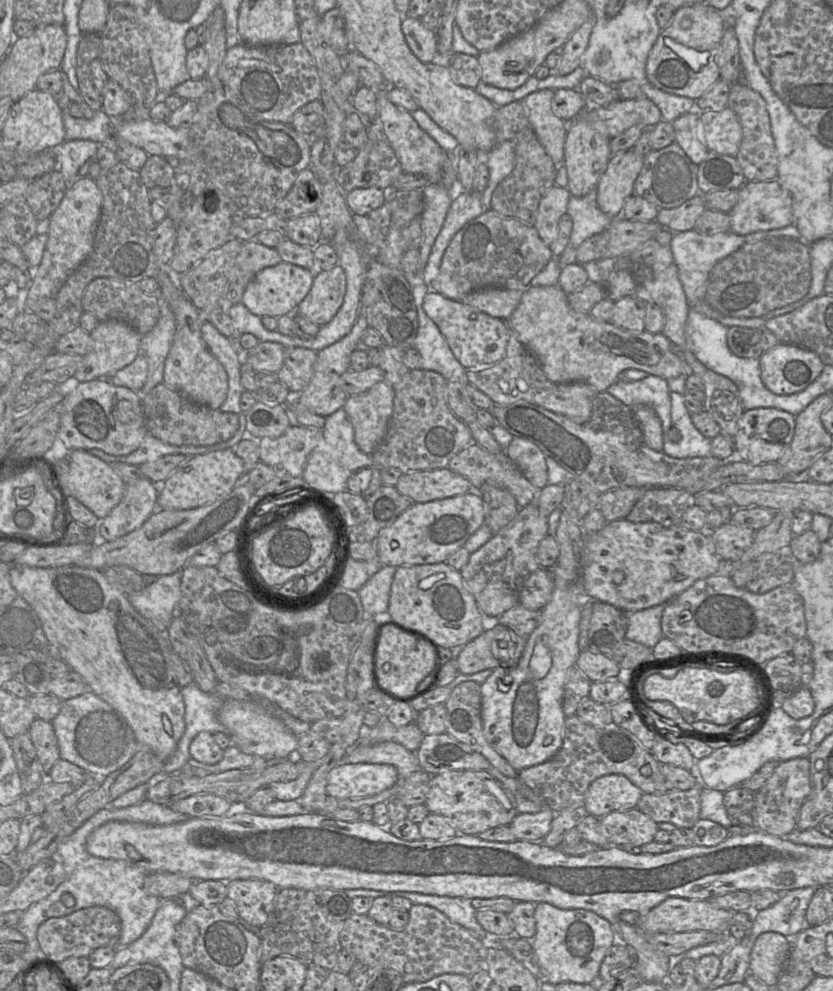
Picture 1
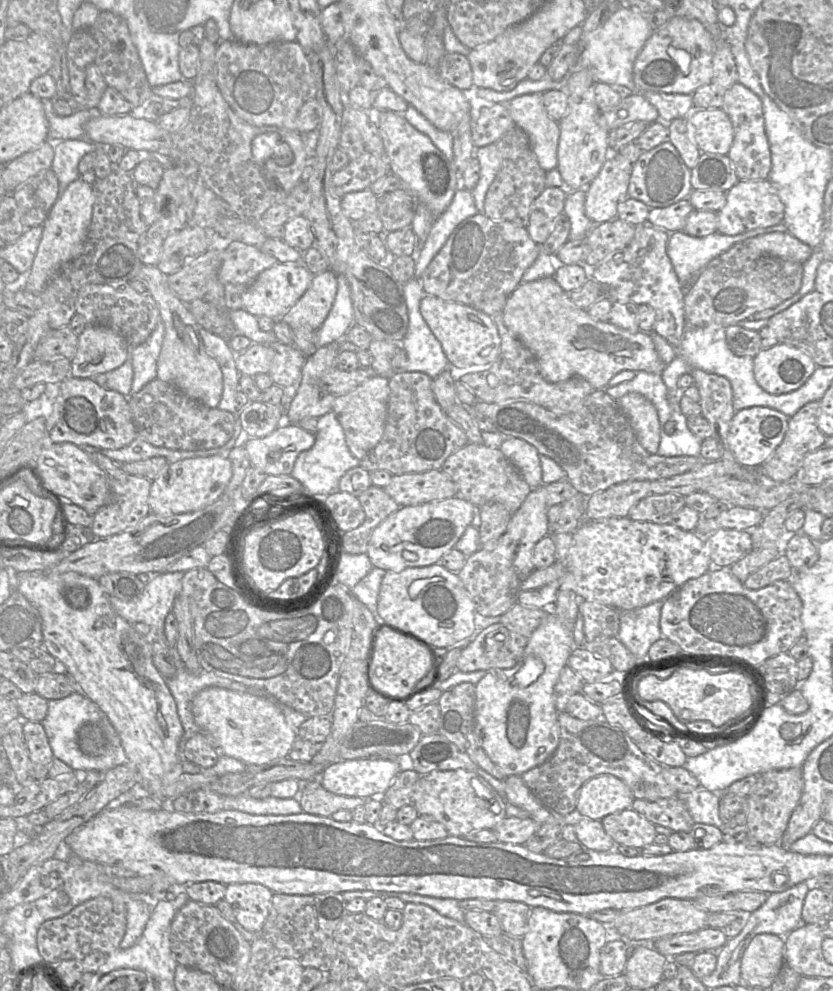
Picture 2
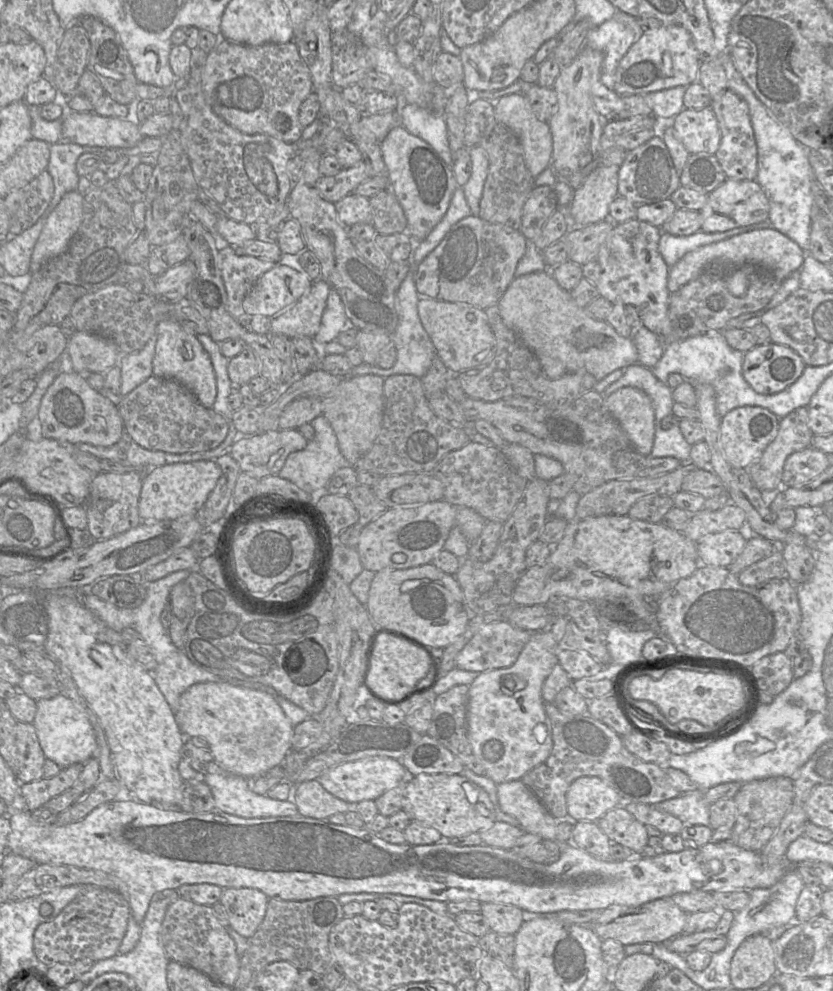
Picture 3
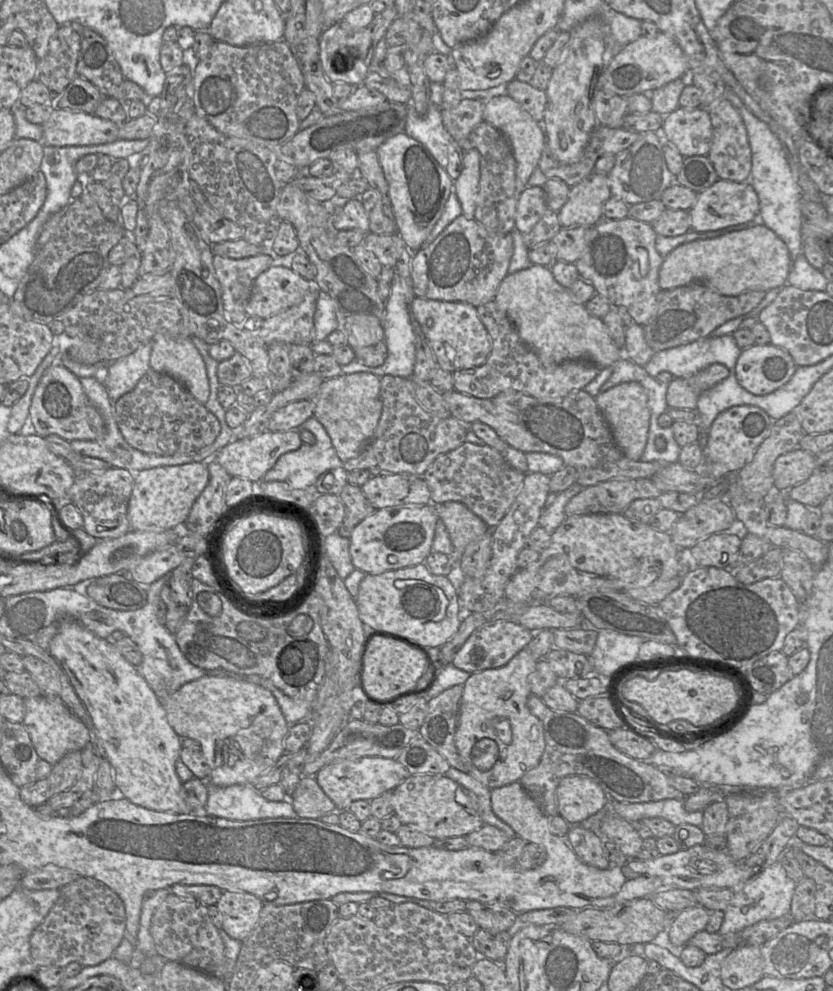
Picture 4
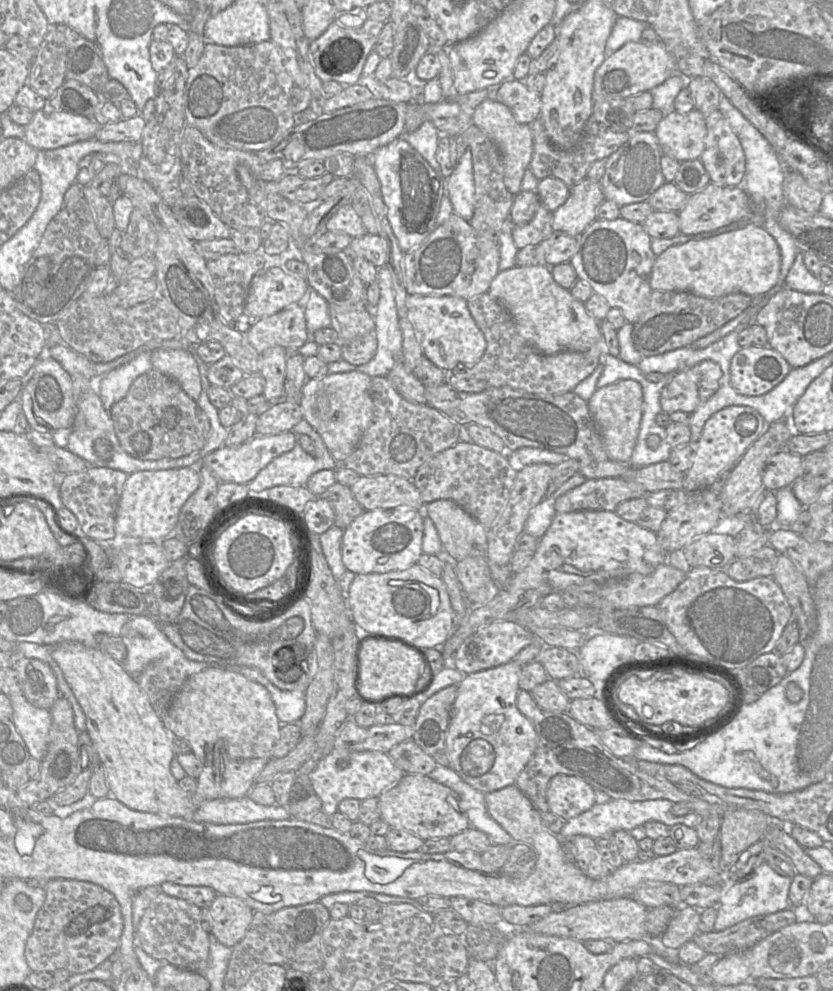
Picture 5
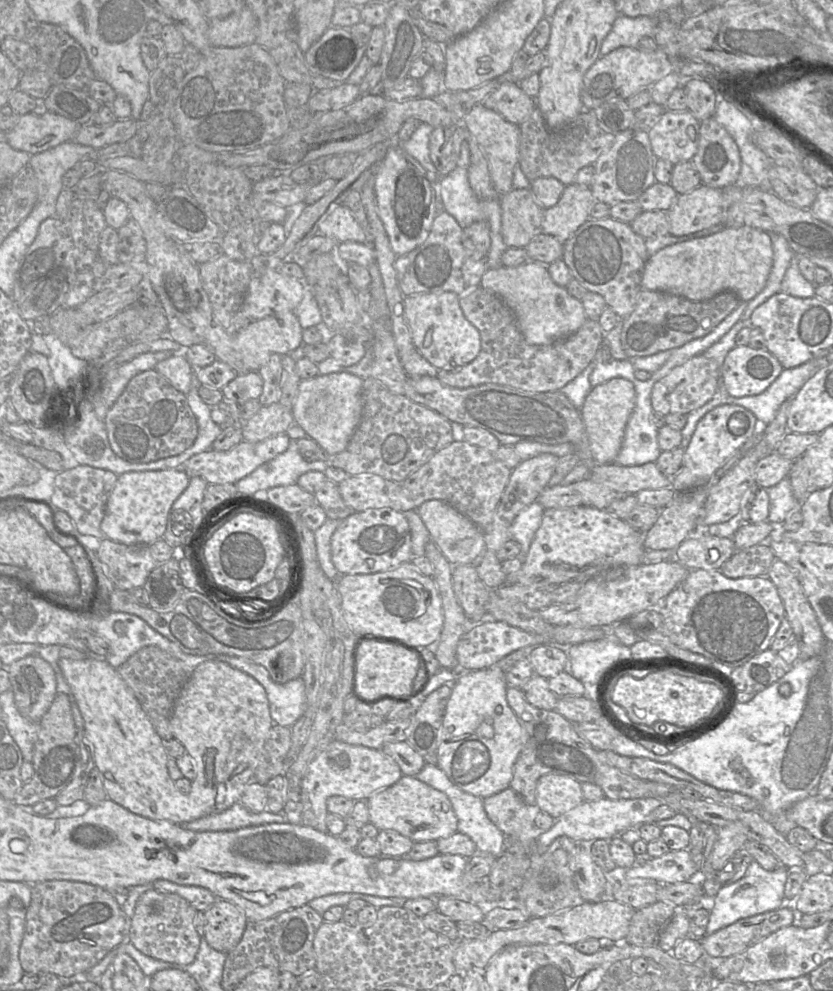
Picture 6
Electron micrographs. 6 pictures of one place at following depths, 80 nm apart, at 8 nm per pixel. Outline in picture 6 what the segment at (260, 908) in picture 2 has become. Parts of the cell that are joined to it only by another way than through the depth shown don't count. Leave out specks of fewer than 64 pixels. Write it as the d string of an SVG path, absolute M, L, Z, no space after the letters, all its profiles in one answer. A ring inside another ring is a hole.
M216 899L204 913L206 924L203 937L208 945L225 954L232 951L248 924L244 912L230 901Z

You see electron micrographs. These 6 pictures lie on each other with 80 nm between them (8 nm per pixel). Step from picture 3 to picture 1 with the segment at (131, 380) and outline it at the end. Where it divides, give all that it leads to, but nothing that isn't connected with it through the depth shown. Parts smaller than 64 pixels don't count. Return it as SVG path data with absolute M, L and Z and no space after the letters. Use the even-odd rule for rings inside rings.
M159 297L159 307L160 315L156 325L151 331L142 336L139 345L140 354L146 358L148 363L148 375L146 382L139 391L135 391L139 393L139 396L145 395L155 386L157 386L160 383L163 383L165 360L172 345L172 341L176 330L174 314L167 301L162 299L161 297Z

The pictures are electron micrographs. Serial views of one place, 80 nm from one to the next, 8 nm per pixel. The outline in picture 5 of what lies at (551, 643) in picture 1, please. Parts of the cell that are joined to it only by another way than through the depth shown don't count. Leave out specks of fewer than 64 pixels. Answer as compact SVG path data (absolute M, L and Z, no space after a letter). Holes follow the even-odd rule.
M511 660L494 668L465 674L457 685L445 740L448 767L484 794L513 785L537 745L532 723L516 704L522 666Z

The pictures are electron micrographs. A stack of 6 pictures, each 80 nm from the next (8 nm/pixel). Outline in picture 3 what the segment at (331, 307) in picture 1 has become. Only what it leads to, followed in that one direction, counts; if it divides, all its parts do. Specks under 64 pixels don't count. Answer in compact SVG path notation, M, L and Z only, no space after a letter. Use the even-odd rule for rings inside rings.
M319 278L302 298L279 317L271 319L270 335L313 338L318 332L331 286Z

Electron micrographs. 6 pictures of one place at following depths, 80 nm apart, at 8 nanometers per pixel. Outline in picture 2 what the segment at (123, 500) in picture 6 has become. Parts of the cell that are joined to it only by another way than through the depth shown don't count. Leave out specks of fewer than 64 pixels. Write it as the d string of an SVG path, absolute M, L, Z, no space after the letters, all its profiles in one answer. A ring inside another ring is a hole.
M227 455L196 457L171 463L165 473L151 481L148 504L150 512L161 516L194 512L217 501L232 477Z

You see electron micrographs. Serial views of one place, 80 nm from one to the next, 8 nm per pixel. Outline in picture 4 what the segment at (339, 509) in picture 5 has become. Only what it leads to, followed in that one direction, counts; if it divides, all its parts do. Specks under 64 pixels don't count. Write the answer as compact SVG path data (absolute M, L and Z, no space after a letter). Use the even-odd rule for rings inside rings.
M348 483L339 496L345 506L346 514L337 533L344 538L350 538L354 528L376 509L359 486Z

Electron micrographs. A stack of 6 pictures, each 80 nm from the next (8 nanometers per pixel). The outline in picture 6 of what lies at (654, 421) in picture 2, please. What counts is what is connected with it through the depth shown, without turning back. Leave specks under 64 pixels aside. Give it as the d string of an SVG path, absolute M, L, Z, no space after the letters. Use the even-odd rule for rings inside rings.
M613 378L591 389L580 412L596 464L614 463L625 435L627 422L636 405L634 384L624 378Z

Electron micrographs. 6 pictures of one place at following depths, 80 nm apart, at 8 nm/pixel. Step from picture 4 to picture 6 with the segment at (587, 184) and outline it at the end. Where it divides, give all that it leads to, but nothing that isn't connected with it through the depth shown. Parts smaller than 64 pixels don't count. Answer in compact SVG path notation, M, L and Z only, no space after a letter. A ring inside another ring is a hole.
M571 184L565 186L557 204L544 210L542 233L565 241L586 221L598 202L589 186Z

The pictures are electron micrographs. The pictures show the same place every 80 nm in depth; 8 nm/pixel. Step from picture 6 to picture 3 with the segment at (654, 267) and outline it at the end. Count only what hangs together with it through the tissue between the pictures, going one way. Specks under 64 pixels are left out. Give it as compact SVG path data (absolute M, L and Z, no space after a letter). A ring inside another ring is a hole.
M756 229L731 238L701 246L685 254L669 269L667 287L670 293L679 290L702 273L714 270L722 274L729 292L743 296L750 284L750 275L759 268L770 271L783 281L803 264L806 252L793 240L776 229Z

